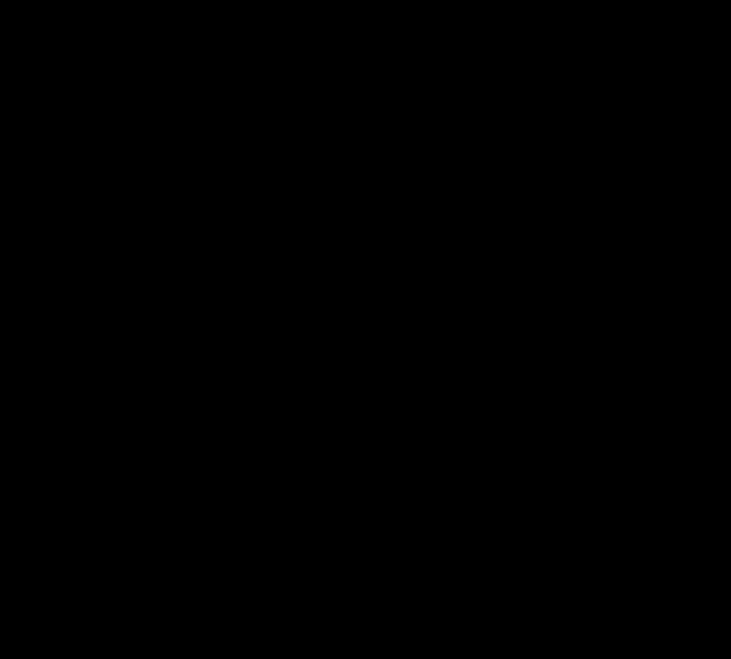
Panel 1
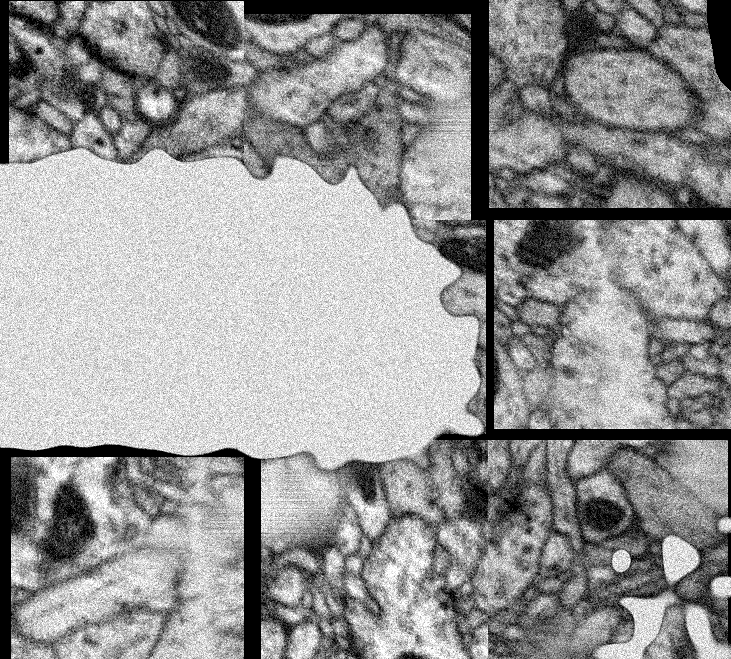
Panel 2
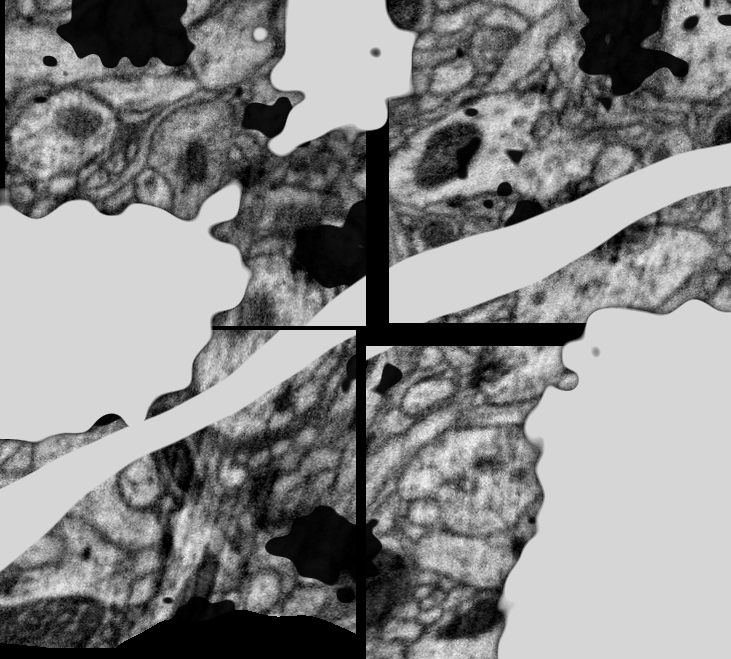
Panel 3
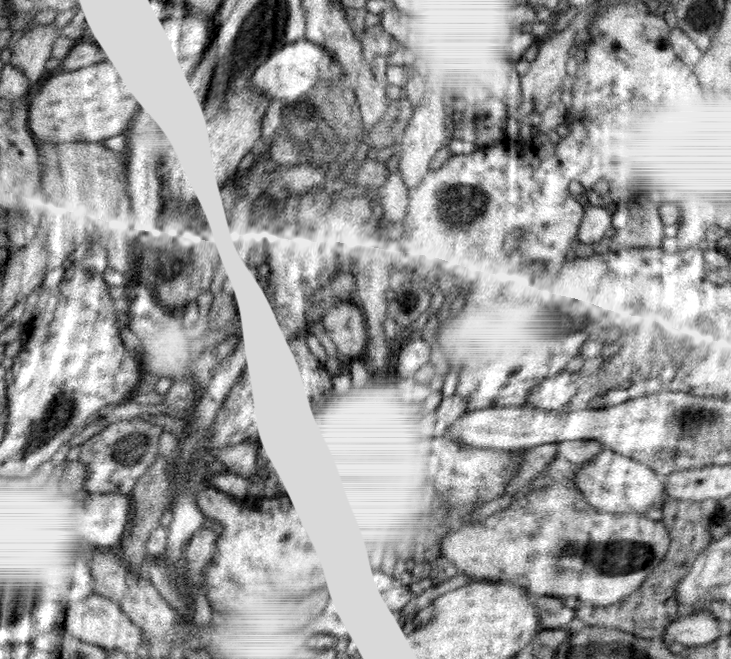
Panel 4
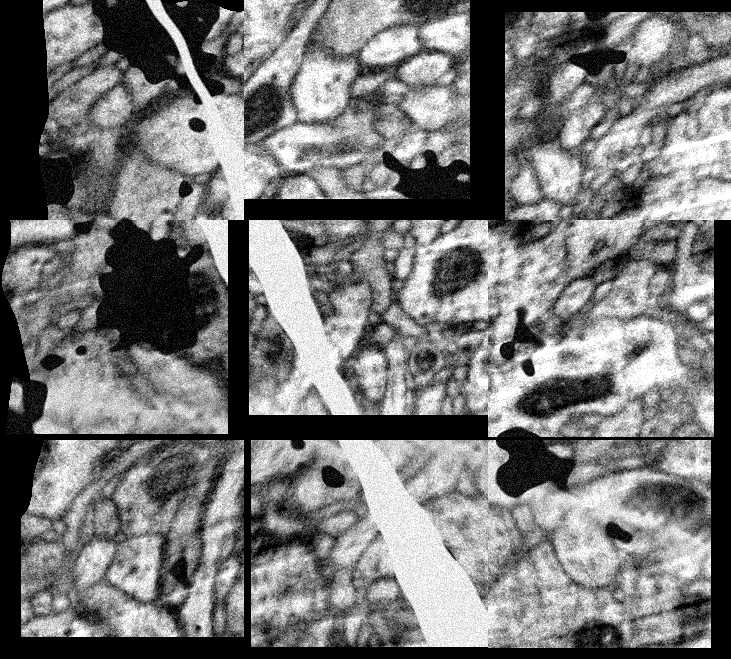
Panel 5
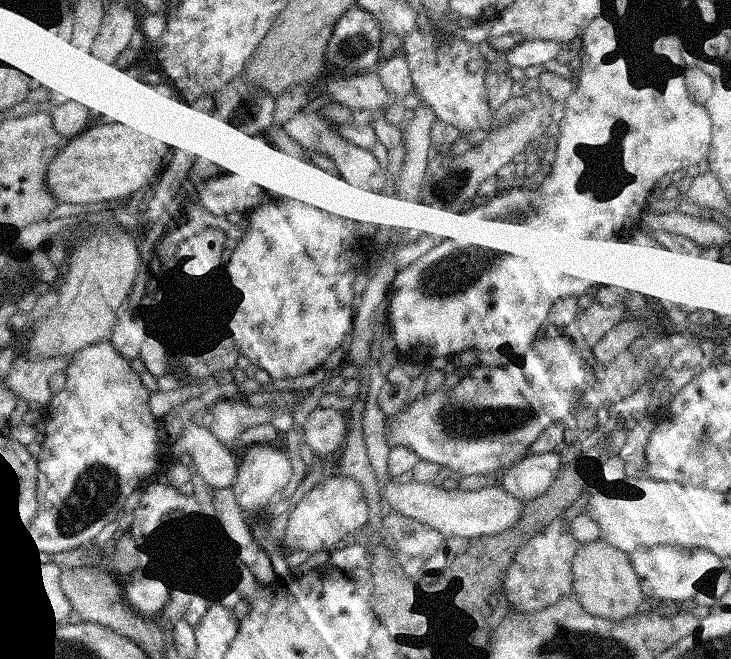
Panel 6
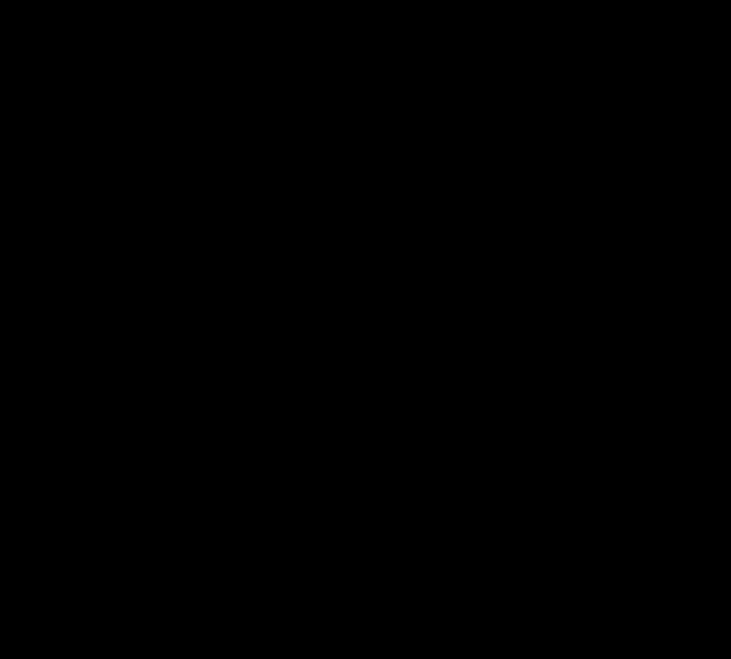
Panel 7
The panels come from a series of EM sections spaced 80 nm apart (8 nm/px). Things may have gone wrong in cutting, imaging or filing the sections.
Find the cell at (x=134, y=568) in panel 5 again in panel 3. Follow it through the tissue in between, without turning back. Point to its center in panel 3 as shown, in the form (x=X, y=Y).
(x=140, y=484)

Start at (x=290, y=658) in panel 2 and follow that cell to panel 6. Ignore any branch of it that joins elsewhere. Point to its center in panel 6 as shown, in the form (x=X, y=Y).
(x=218, y=465)

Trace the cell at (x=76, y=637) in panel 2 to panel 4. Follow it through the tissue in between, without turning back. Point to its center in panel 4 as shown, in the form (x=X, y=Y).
(x=718, y=482)

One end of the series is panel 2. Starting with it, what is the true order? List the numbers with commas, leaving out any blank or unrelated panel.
2, 6, 4, 5, 3

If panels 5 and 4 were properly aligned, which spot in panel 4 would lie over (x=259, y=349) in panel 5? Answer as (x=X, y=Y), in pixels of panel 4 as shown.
(x=204, y=319)

